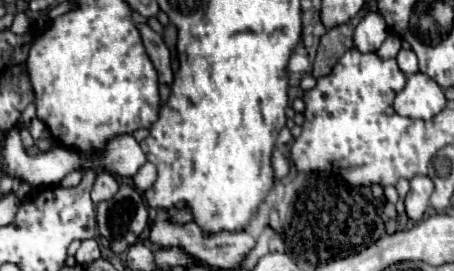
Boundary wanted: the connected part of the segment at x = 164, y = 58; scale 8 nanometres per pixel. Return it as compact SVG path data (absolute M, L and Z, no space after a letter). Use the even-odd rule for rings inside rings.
M138 24L144 48L158 72L158 78L162 84L170 84L172 82L172 68L170 68L170 52L162 40L160 34L156 34L148 24Z

